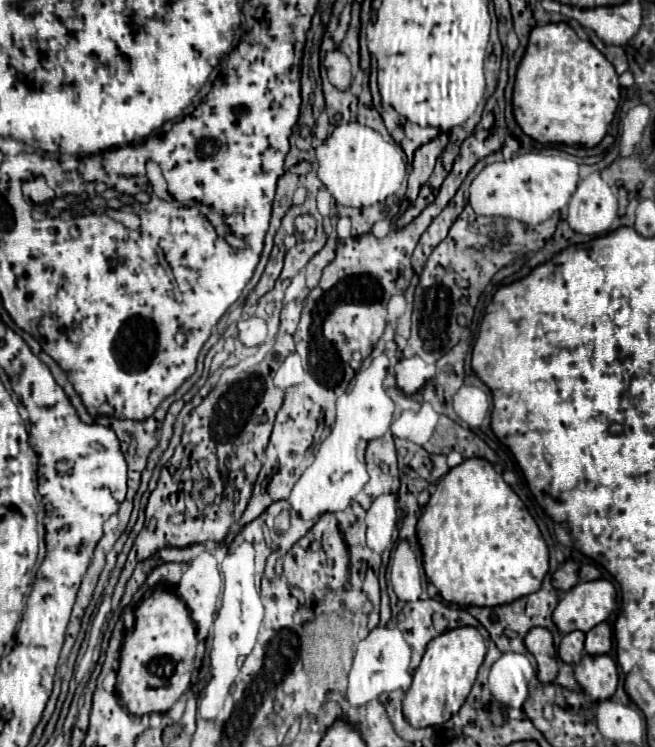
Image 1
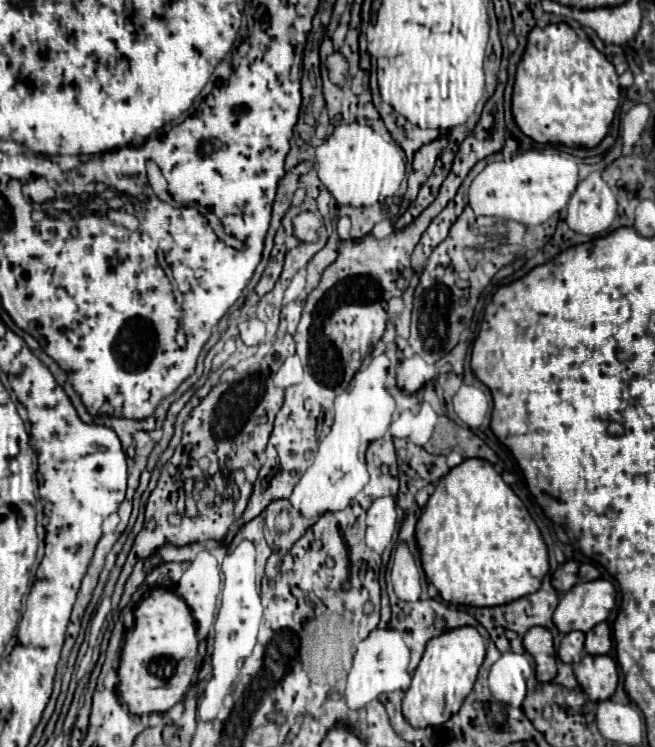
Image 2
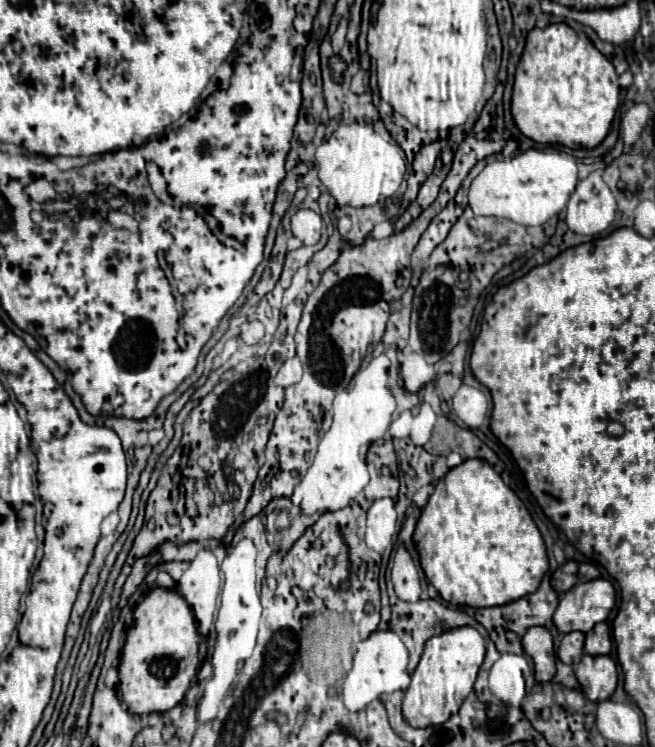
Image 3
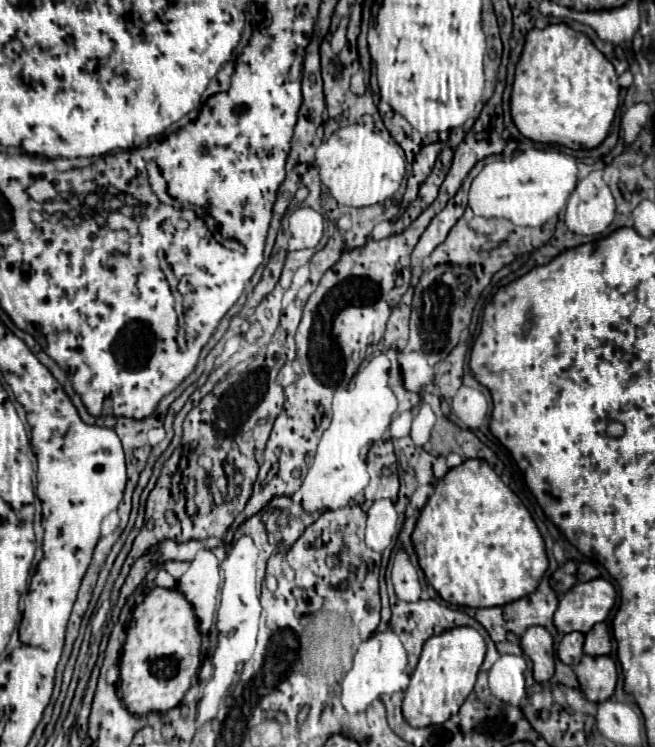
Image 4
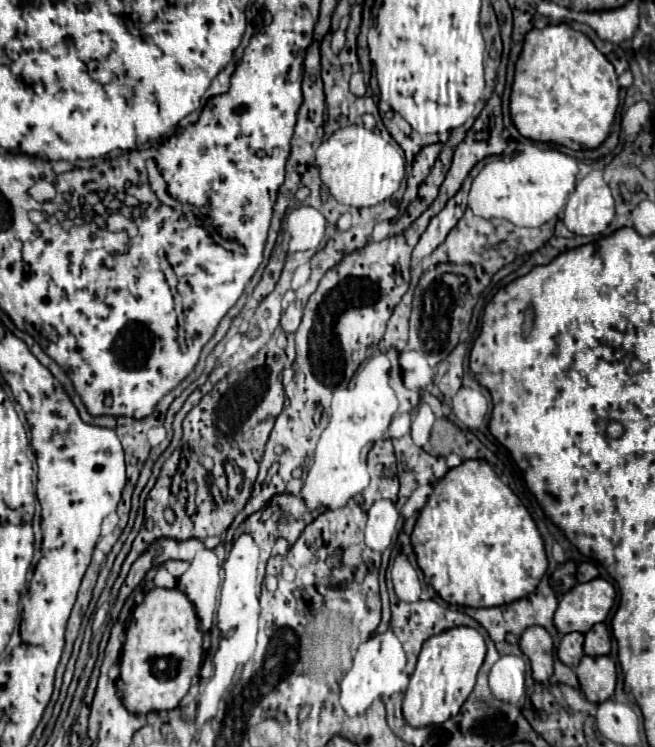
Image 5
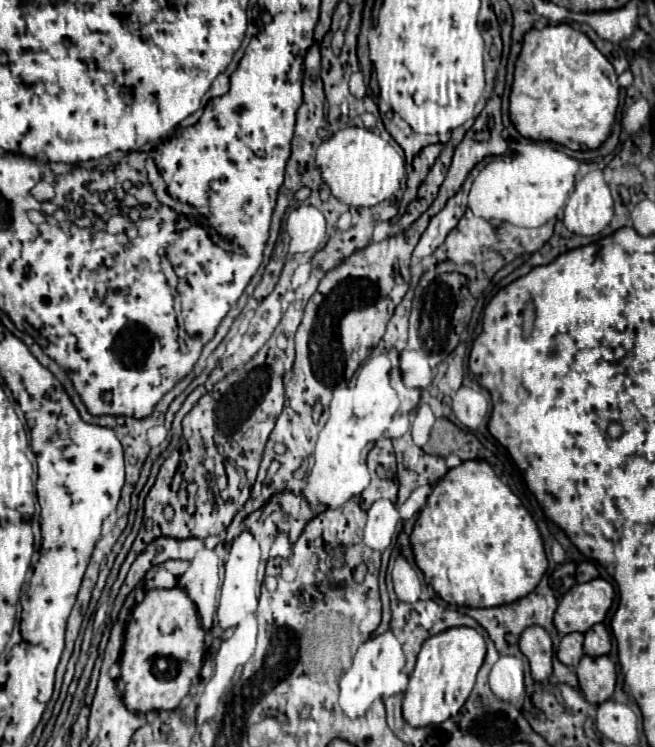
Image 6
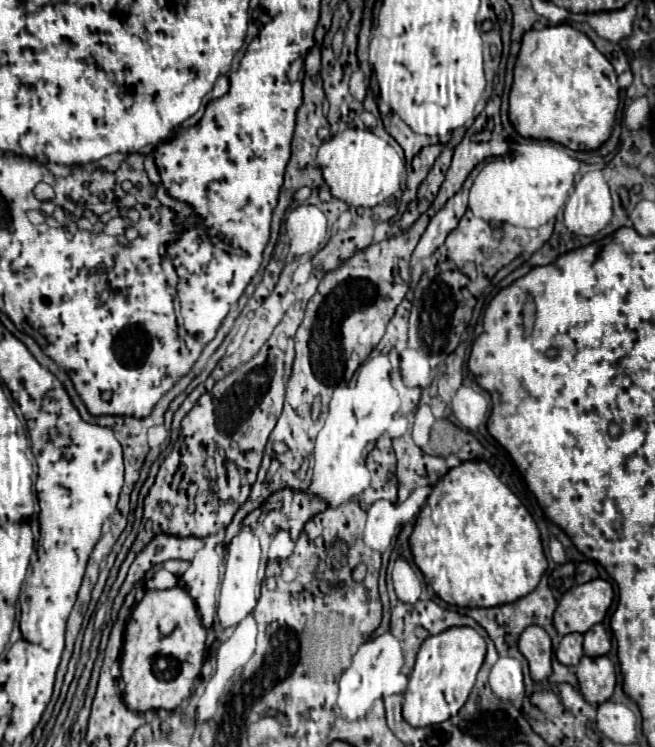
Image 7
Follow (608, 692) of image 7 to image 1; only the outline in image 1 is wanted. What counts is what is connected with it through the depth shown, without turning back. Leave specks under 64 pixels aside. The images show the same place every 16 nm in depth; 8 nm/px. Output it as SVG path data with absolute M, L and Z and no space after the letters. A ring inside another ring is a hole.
M604 654L604 656L584 656L576 666L574 674L582 690L596 702L608 700L618 686L618 670L616 662Z

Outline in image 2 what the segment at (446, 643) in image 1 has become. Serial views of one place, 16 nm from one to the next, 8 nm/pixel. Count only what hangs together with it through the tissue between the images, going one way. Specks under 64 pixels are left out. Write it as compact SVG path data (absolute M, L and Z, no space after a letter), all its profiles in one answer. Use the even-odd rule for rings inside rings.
M472 626L454 628L444 632L442 636L432 638L426 644L426 652L412 676L412 684L402 702L402 712L410 726L414 728L438 726L444 724L452 714L456 714L476 682L476 674L484 662L484 654L486 654L484 638Z

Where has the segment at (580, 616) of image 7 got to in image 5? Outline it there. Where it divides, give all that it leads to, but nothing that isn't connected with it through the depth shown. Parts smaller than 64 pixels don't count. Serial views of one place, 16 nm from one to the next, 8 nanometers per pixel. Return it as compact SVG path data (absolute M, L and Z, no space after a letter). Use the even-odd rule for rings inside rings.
M604 578L576 584L560 600L554 614L554 626L560 634L586 634L594 624L606 620L610 608L614 606L614 598L616 590Z

